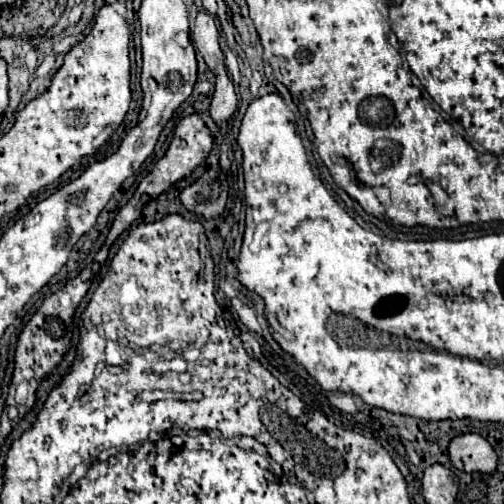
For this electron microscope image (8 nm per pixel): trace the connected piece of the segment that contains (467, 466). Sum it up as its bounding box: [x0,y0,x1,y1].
[449,434,497,474]

